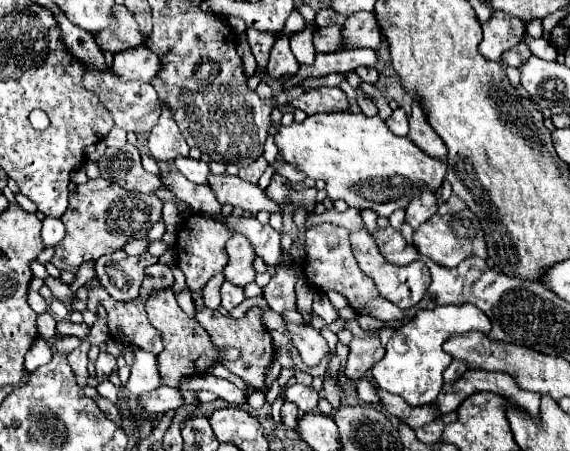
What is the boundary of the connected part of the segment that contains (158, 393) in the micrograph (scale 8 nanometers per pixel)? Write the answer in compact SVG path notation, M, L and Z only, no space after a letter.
M158 387L150 393L144 393L138 397L138 405L142 411L150 415L160 415L170 409L178 409L182 405L182 395L180 389L170 389L170 387Z

